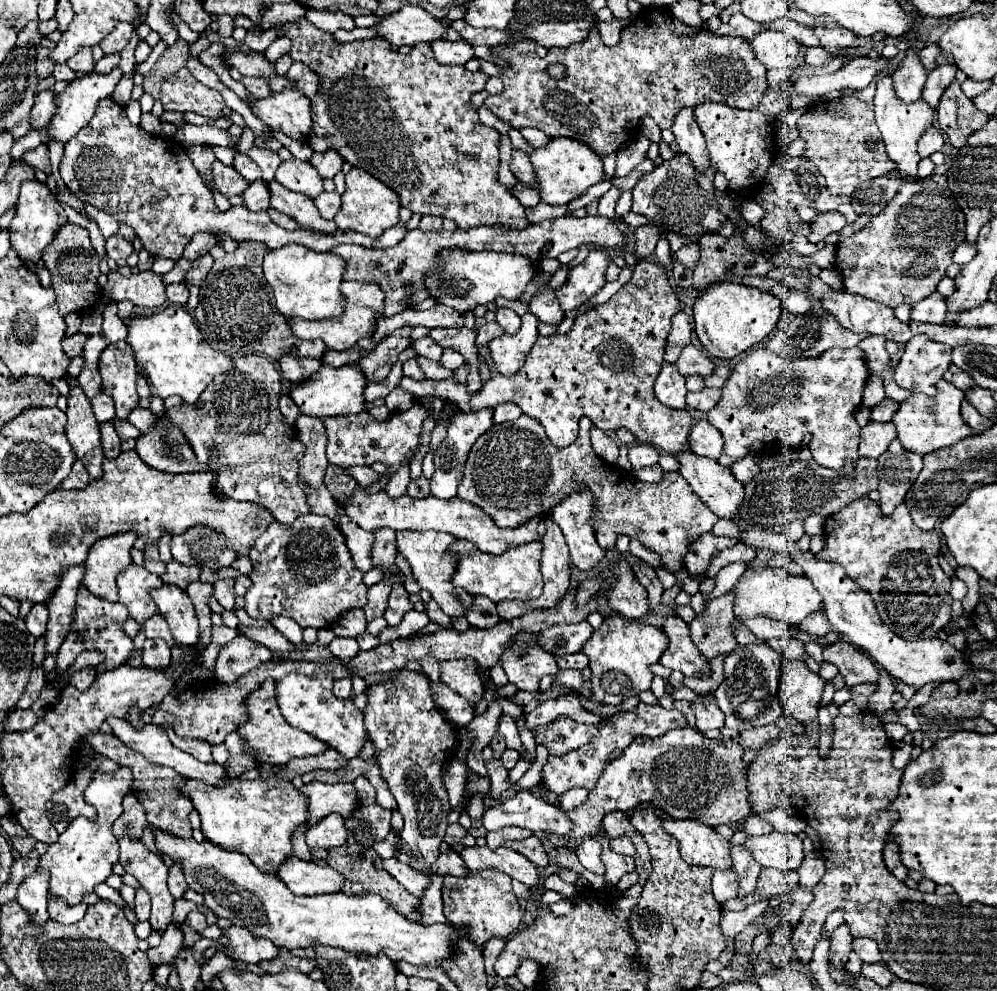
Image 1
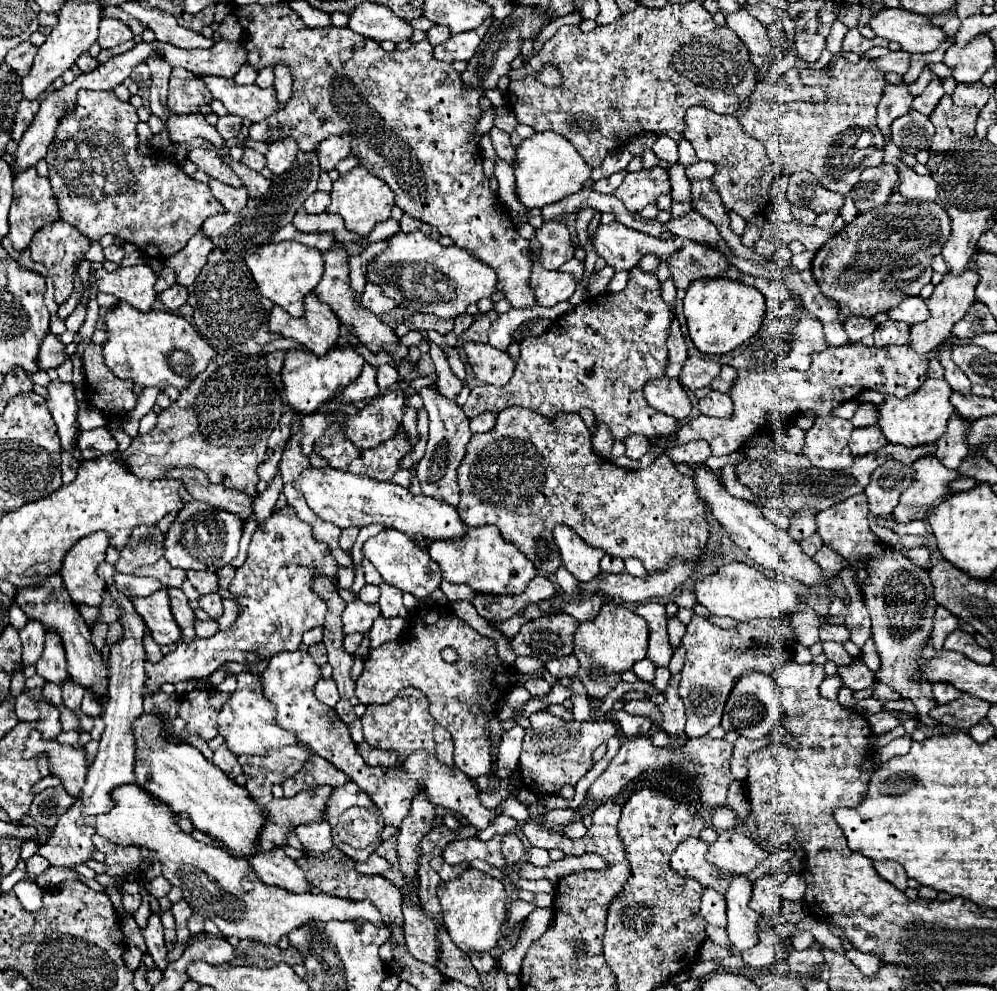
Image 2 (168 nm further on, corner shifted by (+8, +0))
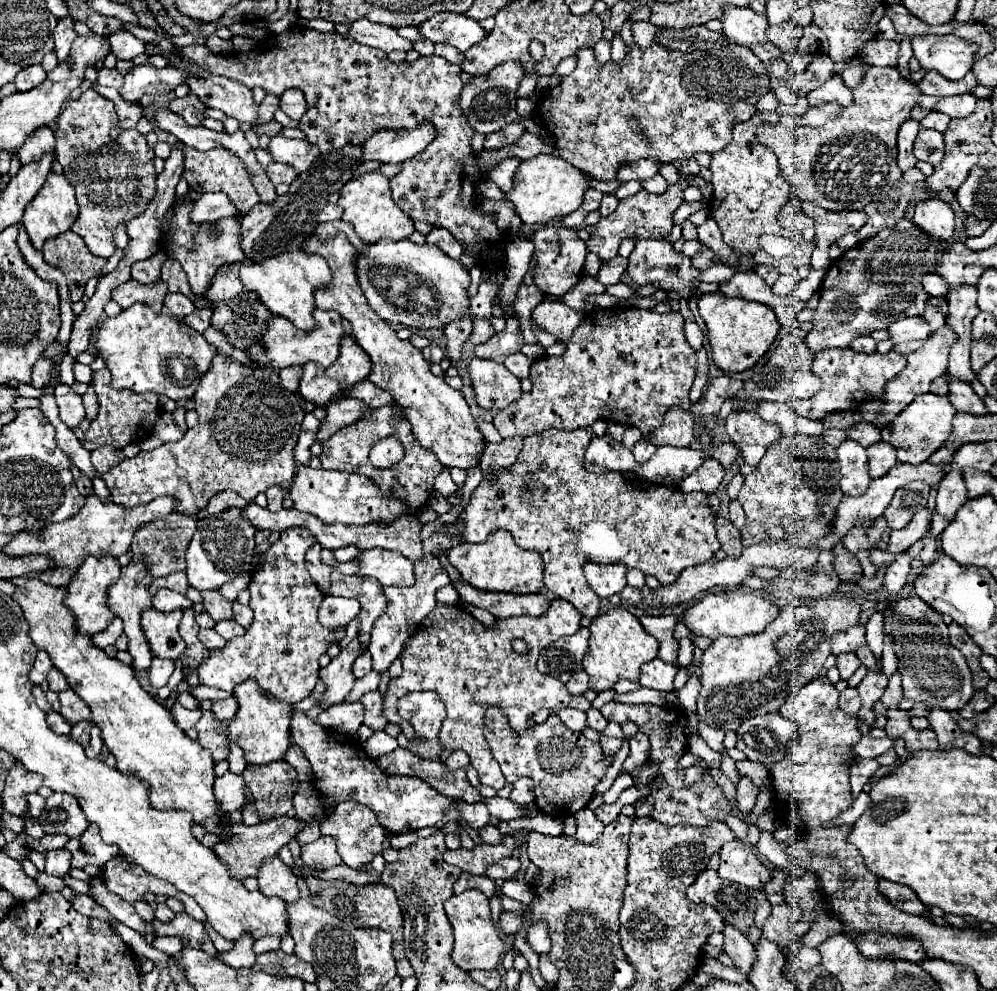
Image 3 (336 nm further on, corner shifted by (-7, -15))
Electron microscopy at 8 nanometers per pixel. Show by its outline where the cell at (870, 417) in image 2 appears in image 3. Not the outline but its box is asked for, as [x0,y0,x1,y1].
[846,421,880,447]

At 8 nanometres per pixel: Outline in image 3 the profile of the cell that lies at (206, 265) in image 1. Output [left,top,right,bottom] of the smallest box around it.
[166,217,244,295]

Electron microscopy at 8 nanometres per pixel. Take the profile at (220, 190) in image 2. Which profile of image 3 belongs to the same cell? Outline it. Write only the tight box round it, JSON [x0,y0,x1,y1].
[190,193,238,223]

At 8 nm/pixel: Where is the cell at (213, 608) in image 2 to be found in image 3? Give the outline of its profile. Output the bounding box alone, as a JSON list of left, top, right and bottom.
[214,621,244,641]

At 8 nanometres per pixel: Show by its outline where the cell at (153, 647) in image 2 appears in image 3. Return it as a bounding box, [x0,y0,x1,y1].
[148,657,174,689]

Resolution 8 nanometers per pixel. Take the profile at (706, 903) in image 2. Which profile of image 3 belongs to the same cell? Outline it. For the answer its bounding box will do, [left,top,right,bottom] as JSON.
[722,925,756,975]

